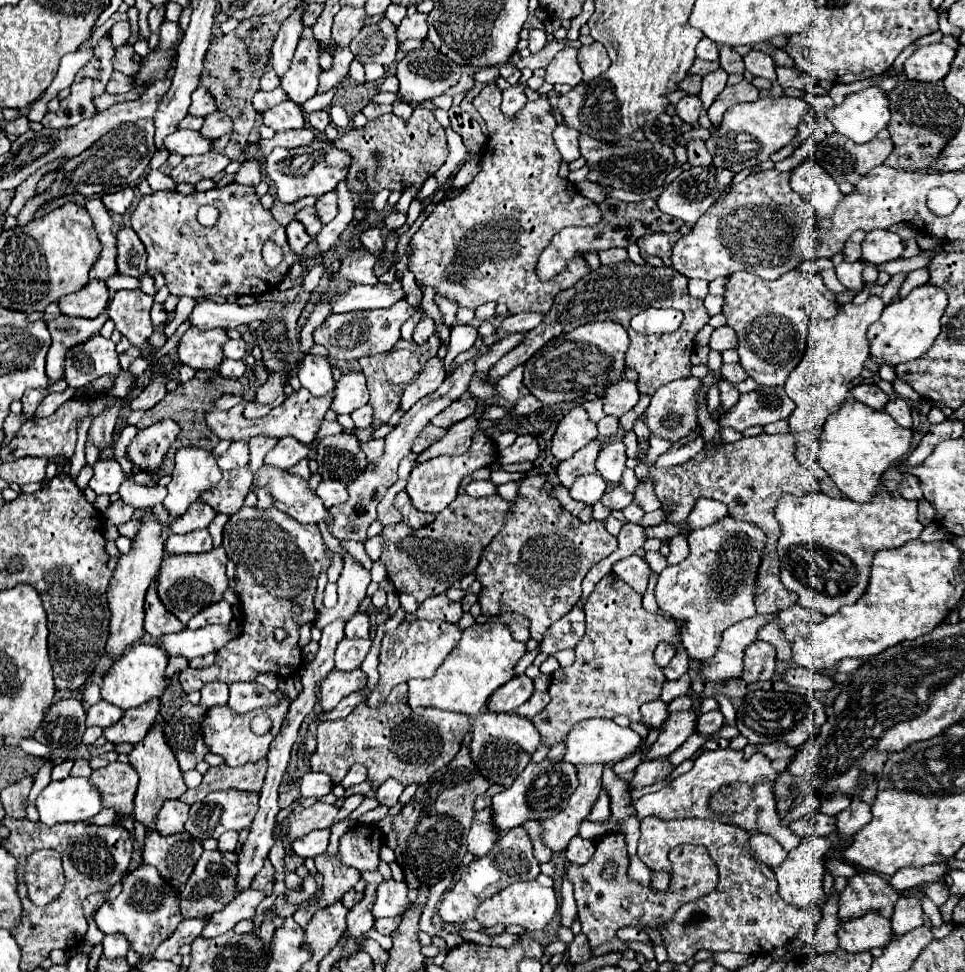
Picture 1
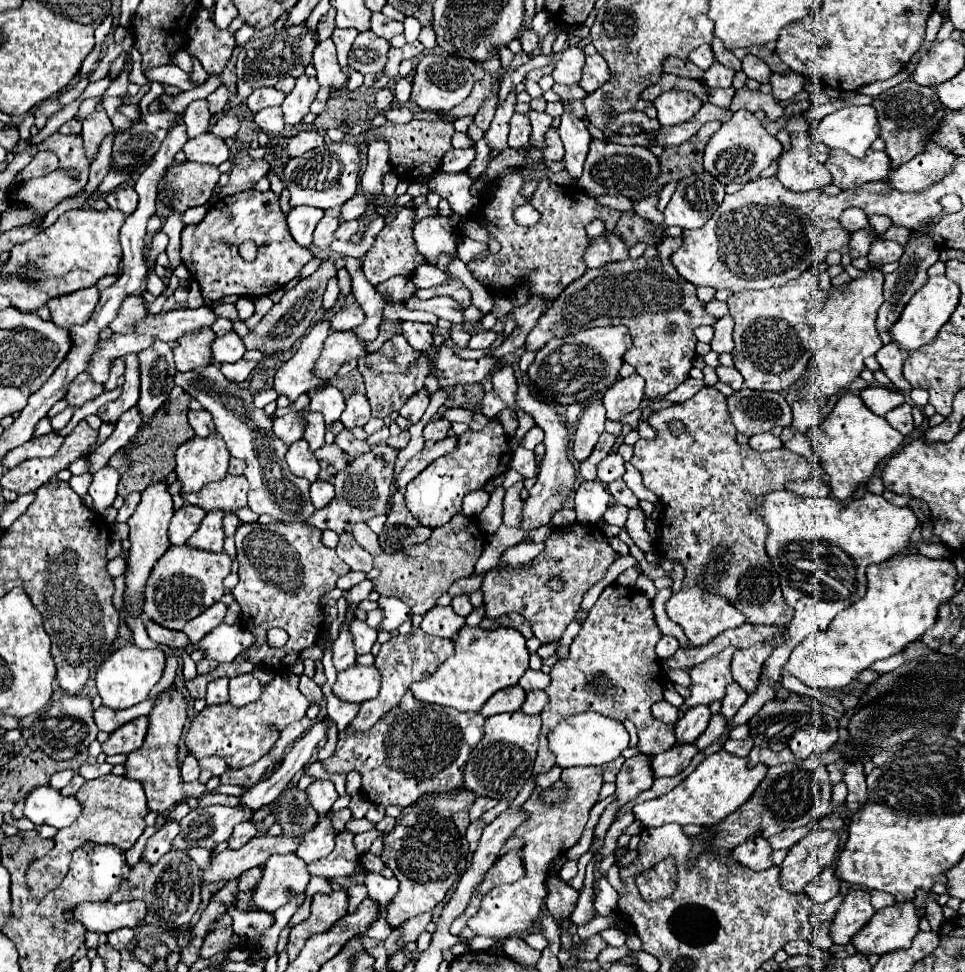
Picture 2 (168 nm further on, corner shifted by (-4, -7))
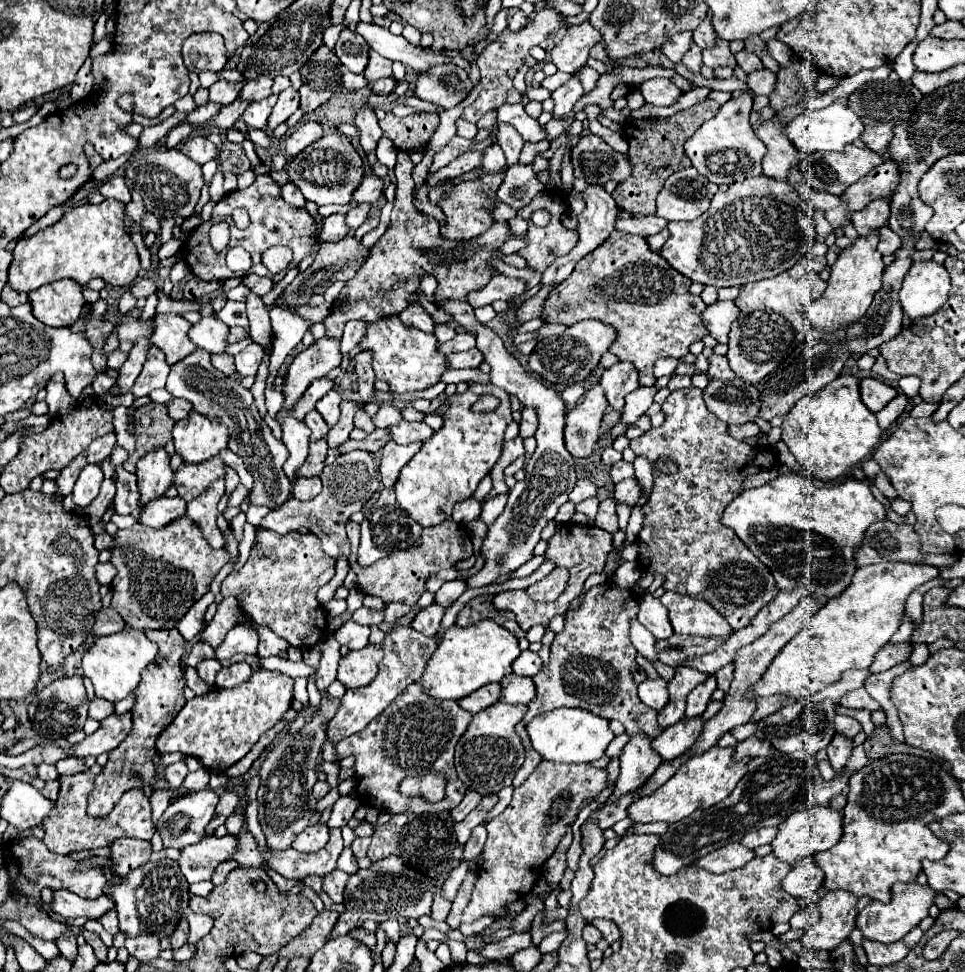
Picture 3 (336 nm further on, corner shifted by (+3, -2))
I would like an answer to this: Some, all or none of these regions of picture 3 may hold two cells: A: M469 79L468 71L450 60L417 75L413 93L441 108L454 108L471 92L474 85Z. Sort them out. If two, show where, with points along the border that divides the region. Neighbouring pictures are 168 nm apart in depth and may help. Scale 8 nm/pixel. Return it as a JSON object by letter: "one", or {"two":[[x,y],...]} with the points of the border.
{"A":"one"}

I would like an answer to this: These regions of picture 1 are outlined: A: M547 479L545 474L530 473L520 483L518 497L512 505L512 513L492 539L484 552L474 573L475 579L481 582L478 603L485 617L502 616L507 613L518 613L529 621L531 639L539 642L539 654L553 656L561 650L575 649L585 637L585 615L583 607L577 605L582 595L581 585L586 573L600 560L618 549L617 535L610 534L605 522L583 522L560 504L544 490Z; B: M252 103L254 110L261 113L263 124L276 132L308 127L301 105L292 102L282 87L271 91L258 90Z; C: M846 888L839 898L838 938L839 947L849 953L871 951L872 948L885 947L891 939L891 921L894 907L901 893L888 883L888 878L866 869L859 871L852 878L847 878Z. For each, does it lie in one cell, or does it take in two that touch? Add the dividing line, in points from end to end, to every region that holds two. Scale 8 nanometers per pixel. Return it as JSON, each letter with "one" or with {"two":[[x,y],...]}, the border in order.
{"A":{"two":[[576,605],[562,615],[542,635],[539,643]]},"B":{"two":[[288,99],[265,109],[261,113]]},"C":{"two":[[888,919],[872,911],[864,917],[839,920]]}}

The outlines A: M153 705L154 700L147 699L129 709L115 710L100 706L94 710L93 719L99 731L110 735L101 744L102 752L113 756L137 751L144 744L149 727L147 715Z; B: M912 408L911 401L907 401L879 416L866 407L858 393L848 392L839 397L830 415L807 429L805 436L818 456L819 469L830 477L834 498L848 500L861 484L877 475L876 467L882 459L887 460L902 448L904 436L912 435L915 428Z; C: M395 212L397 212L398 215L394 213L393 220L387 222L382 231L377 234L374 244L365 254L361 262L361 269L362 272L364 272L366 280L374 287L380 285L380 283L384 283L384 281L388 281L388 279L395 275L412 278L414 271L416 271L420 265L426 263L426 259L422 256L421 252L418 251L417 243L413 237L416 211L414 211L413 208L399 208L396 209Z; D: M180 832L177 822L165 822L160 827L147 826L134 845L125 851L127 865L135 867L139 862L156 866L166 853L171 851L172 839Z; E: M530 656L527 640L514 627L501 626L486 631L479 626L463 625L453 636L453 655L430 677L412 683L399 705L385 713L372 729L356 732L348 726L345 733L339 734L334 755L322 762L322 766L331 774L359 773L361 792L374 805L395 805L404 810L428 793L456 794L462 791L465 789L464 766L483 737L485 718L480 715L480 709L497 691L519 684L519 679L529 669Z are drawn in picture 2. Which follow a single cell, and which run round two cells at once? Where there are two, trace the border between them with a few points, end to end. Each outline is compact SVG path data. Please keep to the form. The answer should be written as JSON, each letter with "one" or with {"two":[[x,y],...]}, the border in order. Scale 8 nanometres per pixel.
{"A":{"two":[[146,716],[142,715],[129,720],[109,733]]},"B":{"two":[[884,416],[885,420],[903,436]]},"C":"one","D":{"two":[[159,827],[145,841],[140,853],[141,861]]},"E":{"two":[[411,689],[411,692],[421,701],[437,703],[461,711],[479,712]]}}

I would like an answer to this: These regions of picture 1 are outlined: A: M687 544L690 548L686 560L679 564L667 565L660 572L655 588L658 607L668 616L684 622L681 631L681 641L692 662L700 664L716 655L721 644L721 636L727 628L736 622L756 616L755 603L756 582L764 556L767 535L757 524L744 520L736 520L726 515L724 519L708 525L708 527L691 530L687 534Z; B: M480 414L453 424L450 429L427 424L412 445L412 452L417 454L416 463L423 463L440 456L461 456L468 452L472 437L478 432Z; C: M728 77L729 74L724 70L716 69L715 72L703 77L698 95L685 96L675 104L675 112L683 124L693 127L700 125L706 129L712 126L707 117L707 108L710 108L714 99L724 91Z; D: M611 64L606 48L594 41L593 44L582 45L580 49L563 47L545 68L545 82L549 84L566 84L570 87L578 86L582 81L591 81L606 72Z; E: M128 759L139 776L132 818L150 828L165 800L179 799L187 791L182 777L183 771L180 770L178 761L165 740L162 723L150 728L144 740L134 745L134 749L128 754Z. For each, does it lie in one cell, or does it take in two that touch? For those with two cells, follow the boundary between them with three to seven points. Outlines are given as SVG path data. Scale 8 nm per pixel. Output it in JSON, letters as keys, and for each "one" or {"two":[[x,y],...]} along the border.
{"A":"one","B":{"two":[[448,429],[443,436],[418,455]]},"C":{"two":[[698,95],[701,103],[699,124]]},"D":{"two":[[577,50],[576,59],[583,80]]},"E":"one"}

